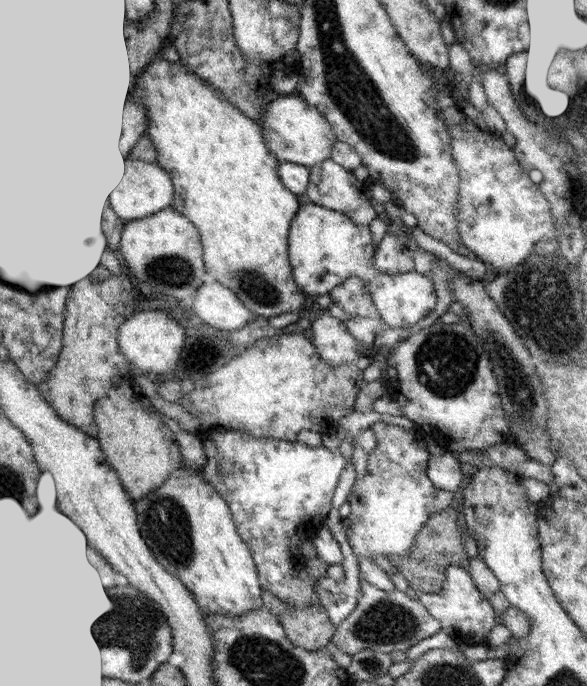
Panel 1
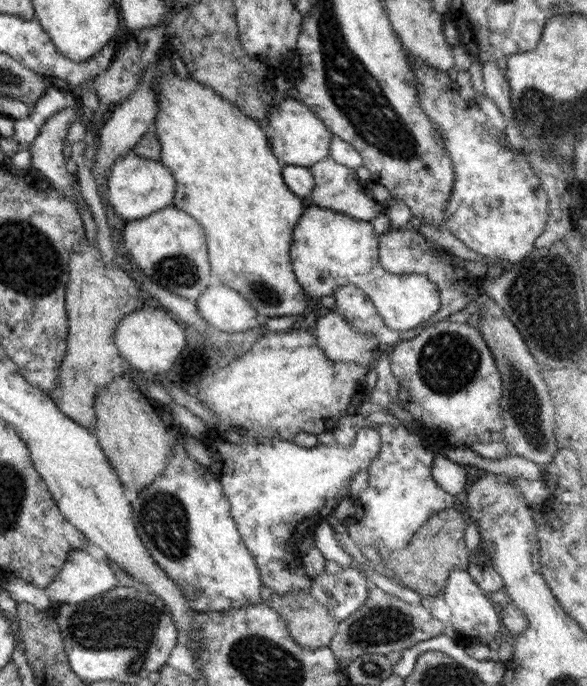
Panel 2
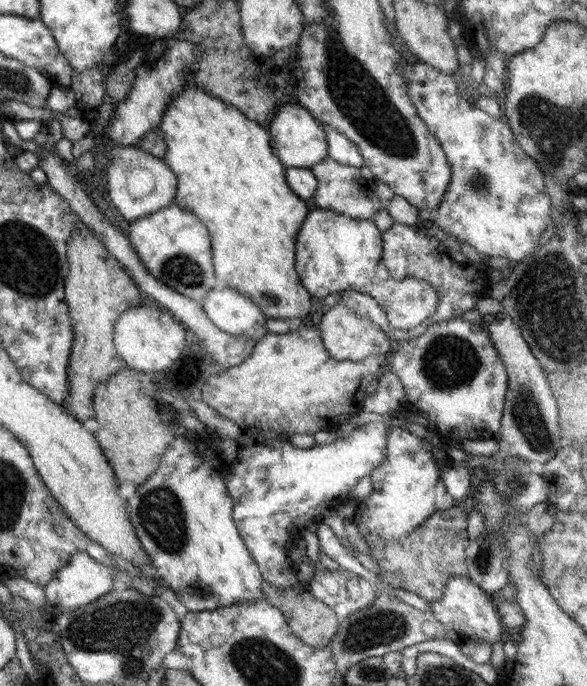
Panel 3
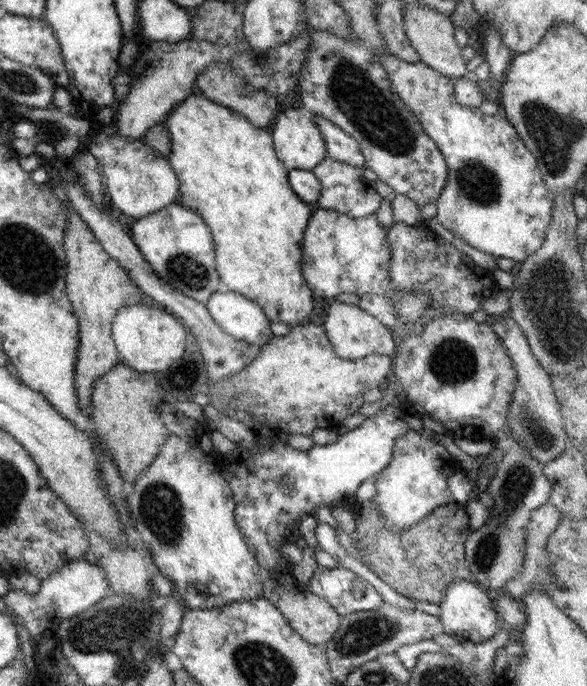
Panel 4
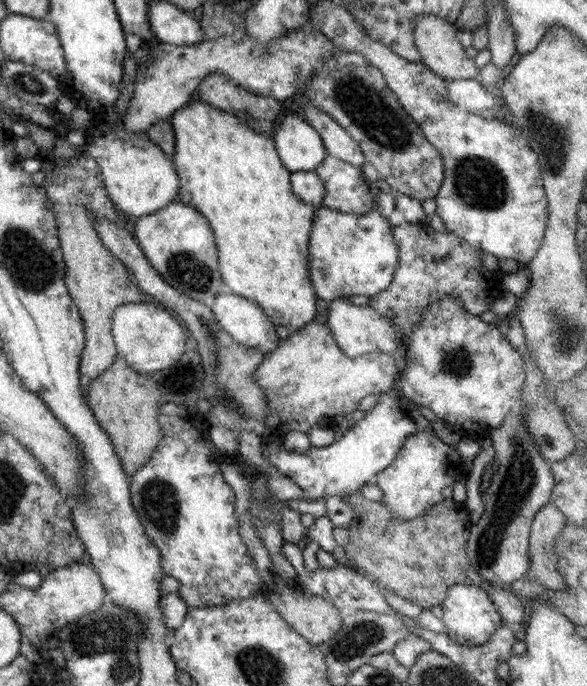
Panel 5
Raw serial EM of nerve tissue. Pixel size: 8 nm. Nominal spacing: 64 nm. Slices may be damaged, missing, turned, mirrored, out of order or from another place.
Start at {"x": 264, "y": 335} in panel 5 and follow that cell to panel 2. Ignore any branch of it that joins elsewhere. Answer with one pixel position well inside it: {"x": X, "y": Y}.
{"x": 230, "y": 312}

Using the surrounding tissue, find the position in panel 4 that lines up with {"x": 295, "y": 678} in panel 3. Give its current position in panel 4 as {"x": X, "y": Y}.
{"x": 295, "y": 678}

